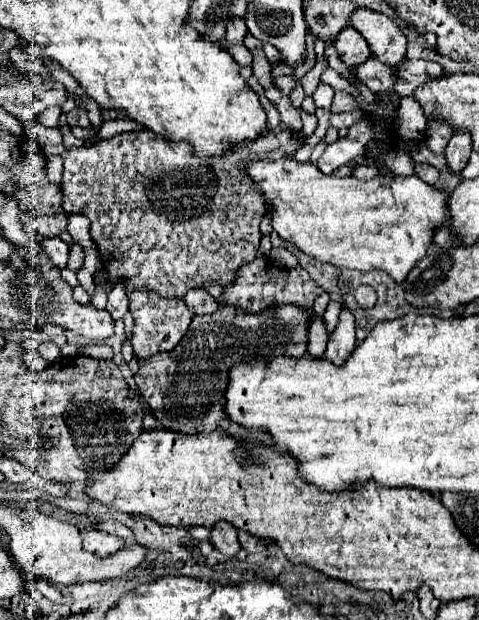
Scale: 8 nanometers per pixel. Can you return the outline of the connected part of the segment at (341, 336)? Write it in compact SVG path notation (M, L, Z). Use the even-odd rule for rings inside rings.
M342 308L340 322L336 330L330 336L328 350L326 350L326 360L334 362L336 366L342 366L342 362L348 360L356 346L356 328L354 328L354 316L350 314L348 308Z

